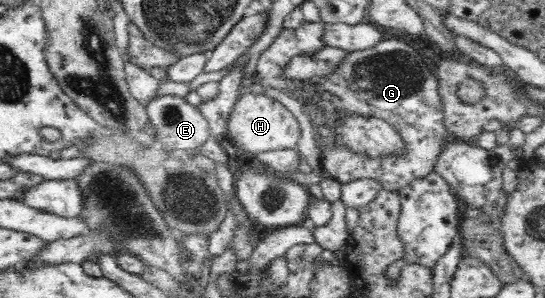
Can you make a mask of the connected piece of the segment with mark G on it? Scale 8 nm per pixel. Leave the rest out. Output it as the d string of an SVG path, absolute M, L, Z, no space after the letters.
M387 39L387 41L379 42L371 50L351 52L349 57L343 61L341 68L336 73L325 77L323 81L314 83L314 81L307 80L309 87L315 87L320 92L321 98L324 99L324 107L328 107L328 111L344 108L364 116L377 116L389 120L397 132L404 137L407 148L409 148L409 153L405 157L369 159L362 155L355 155L352 151L345 150L344 147L335 147L333 150L318 147L320 165L324 171L341 183L364 177L375 178L383 184L383 189L394 192L400 190L412 179L431 173L440 145L446 140L447 134L445 114L441 94L439 94L439 82L423 58L411 45L399 41L399 39Z

